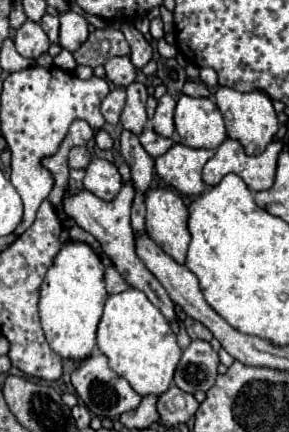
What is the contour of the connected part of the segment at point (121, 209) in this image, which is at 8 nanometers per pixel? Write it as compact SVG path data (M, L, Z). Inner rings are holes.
M126 183L122 187L122 191L112 199L112 201L102 201L100 197L96 197L94 193L90 191L82 191L78 195L70 195L66 193L64 197L64 211L66 215L74 217L74 221L88 233L92 233L100 245L102 245L102 251L110 257L112 265L116 267L116 271L124 277L124 281L134 287L134 289L140 289L146 293L146 297L162 311L162 315L168 319L170 327L174 329L174 333L178 333L178 321L176 321L176 311L174 311L174 303L172 299L168 297L166 289L160 285L160 281L146 269L146 265L142 261L138 261L138 255L134 253L134 231L130 227L130 207L132 207L132 199L134 199L134 187L132 183Z

